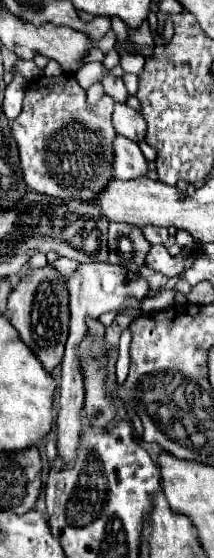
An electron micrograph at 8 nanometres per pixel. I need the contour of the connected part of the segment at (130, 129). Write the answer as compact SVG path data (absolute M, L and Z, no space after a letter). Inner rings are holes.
M114 103L112 121L114 121L116 133L120 133L120 135L124 135L128 139L134 139L134 141L144 141L146 121L128 103Z

